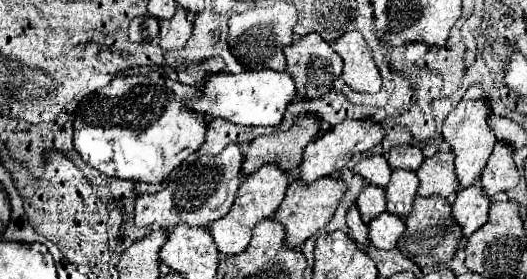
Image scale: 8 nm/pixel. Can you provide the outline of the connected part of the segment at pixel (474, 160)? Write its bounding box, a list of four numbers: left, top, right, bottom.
[443,85,495,189]

